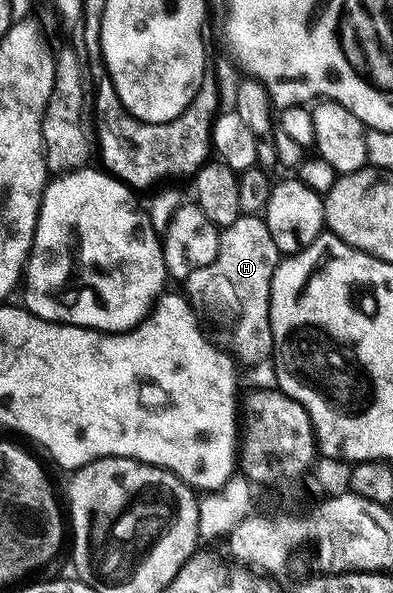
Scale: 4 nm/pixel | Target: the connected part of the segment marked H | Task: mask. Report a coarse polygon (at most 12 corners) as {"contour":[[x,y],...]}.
{"contour":[[267,222],[220,229],[218,258],[182,288],[241,365],[272,355],[281,259]]}

